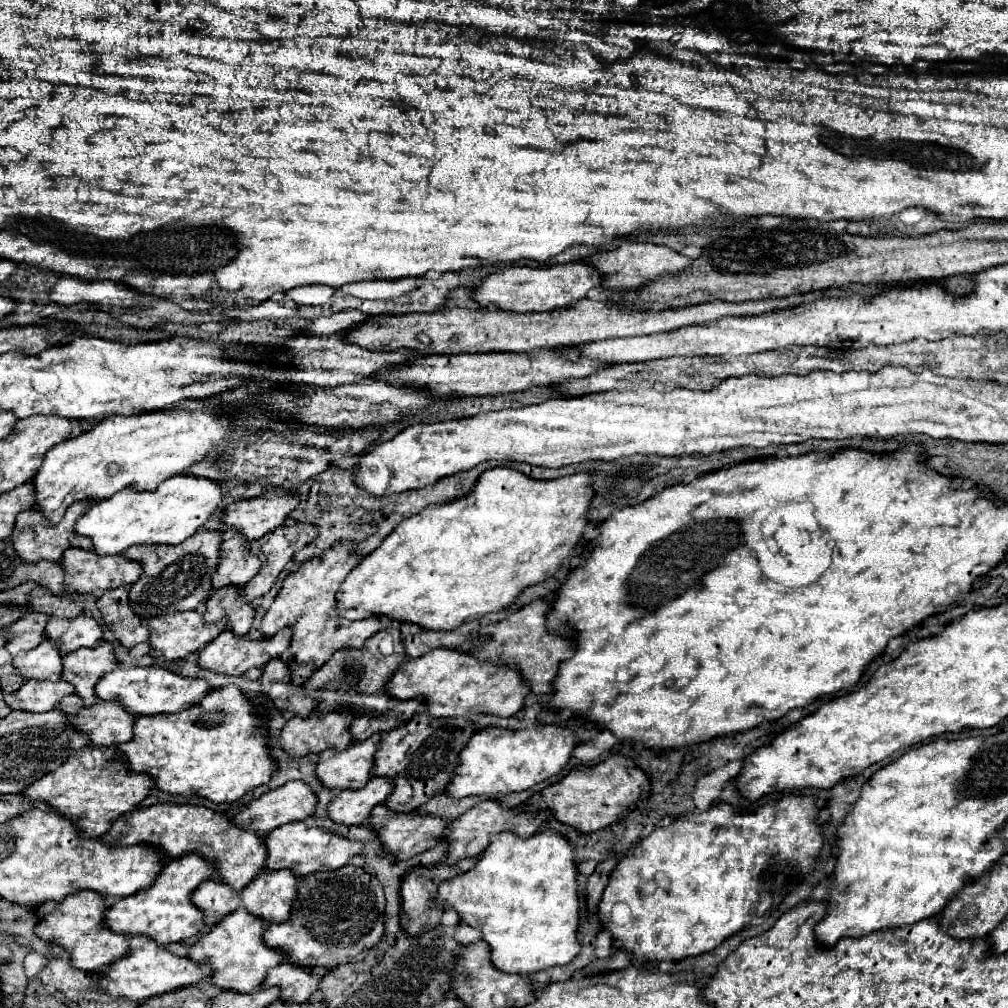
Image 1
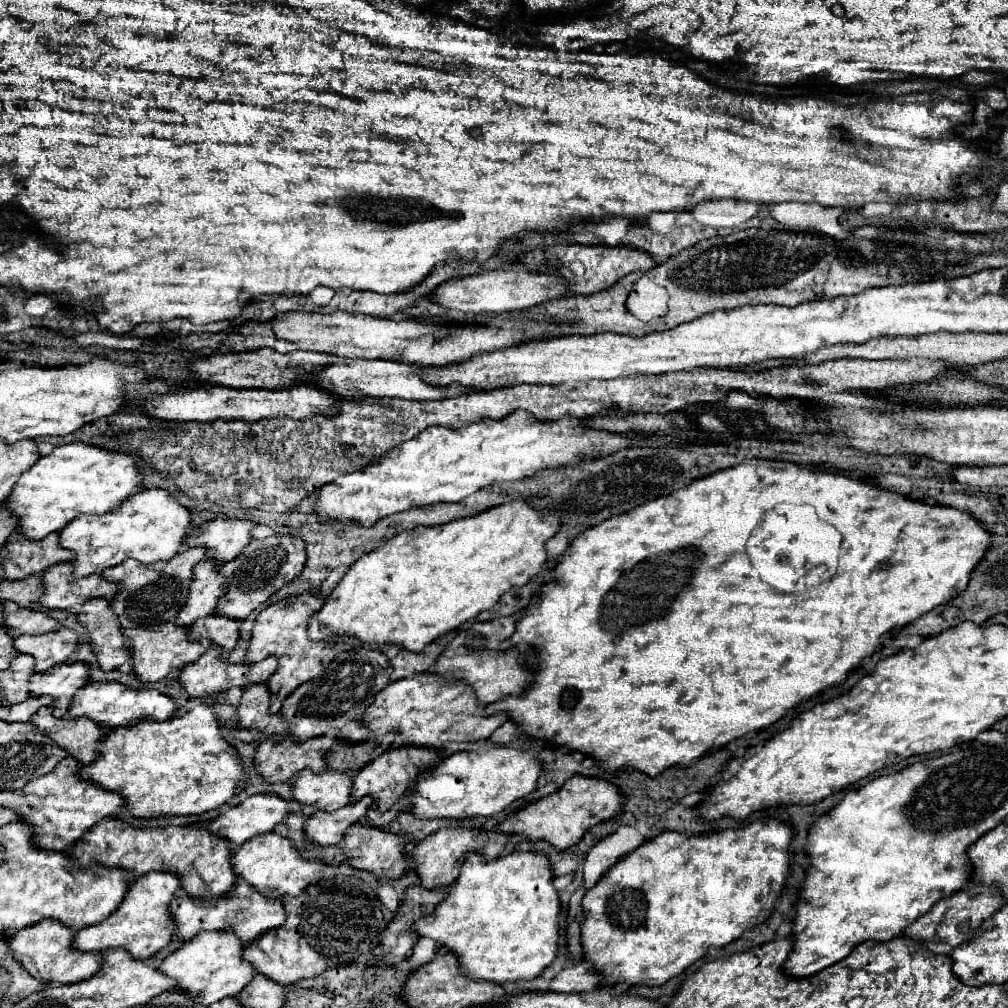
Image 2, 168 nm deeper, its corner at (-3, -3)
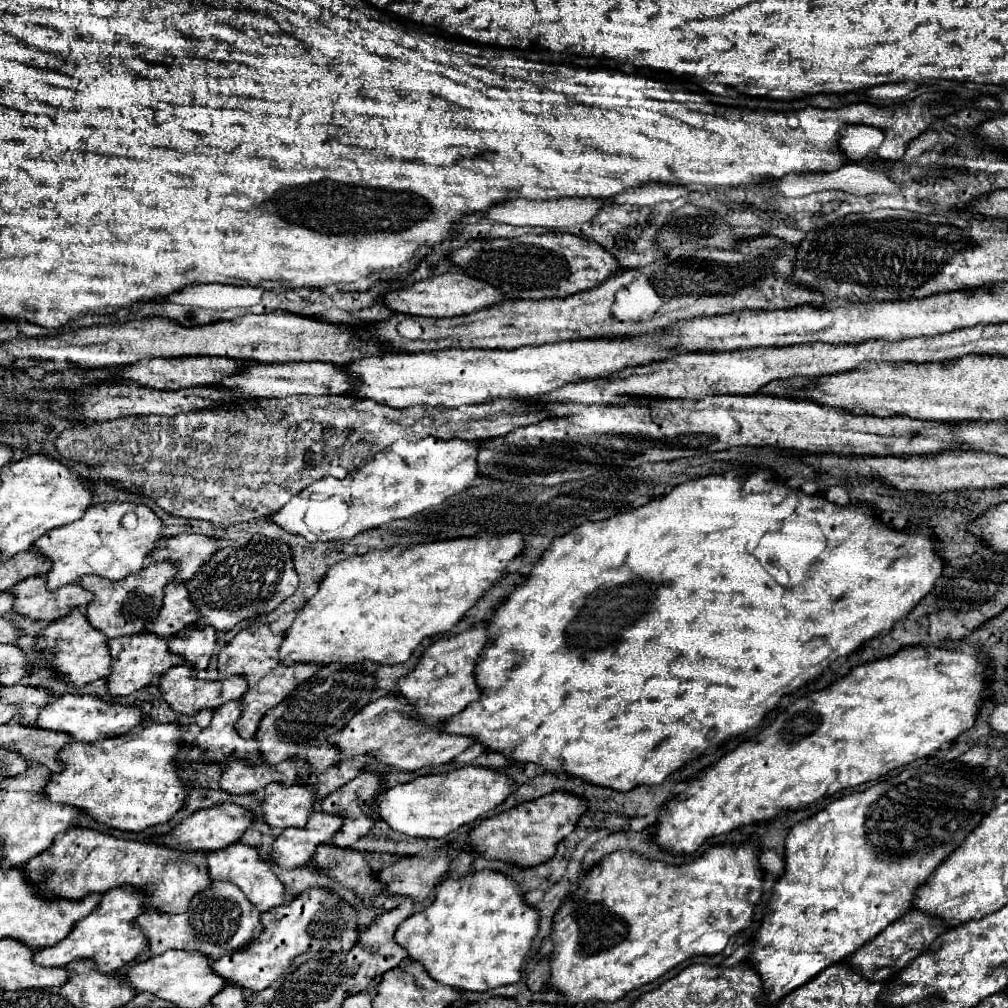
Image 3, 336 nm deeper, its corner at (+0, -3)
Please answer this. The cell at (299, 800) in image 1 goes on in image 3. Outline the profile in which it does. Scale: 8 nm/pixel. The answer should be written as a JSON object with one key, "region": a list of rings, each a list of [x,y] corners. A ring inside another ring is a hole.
{"region":[[[223,803],[223,805],[209,807],[209,809],[199,809],[193,815],[185,817],[175,829],[171,829],[157,843],[177,849],[177,851],[217,851],[239,841],[239,837],[245,833],[251,821],[253,821],[253,815],[247,809],[233,805],[233,803]]]}

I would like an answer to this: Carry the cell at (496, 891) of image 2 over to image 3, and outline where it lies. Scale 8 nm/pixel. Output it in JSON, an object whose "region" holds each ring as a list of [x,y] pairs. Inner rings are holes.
{"region":[[[477,871],[461,879],[445,879],[437,887],[437,899],[419,913],[407,917],[395,931],[395,941],[407,949],[411,961],[419,961],[423,969],[439,983],[461,991],[485,993],[489,989],[517,983],[521,979],[521,967],[537,935],[539,913],[523,901],[521,891],[513,879],[505,879],[501,873]]]}

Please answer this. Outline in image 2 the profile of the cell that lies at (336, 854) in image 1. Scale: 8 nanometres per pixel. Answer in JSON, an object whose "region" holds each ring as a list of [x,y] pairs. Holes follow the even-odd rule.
{"region":[[[264,833],[256,839],[250,839],[242,847],[234,849],[234,871],[242,875],[252,887],[256,887],[262,895],[268,897],[284,897],[284,895],[300,895],[308,883],[318,881],[324,871],[324,861],[320,859],[304,859],[302,851],[288,839],[278,833]]]}

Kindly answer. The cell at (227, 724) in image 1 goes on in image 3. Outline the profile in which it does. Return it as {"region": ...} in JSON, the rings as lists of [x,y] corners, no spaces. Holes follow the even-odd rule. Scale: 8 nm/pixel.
{"region":[[[153,723],[117,739],[101,739],[97,743],[69,741],[57,753],[65,769],[47,781],[45,795],[53,803],[71,805],[87,813],[93,821],[119,831],[139,833],[147,827],[167,823],[183,807],[189,793],[173,761],[181,749],[181,735],[183,727],[175,723]]]}

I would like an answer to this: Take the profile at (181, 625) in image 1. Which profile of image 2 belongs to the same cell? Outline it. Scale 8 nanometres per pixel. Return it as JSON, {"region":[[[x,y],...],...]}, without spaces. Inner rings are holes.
{"region":[[[172,621],[160,623],[160,625],[150,627],[150,629],[126,629],[124,635],[126,635],[128,649],[132,651],[134,671],[146,683],[160,681],[170,671],[182,669],[188,663],[194,663],[210,647],[210,641],[196,641],[196,639],[192,639],[190,633],[188,633],[188,627],[180,627],[180,625],[172,623]]]}

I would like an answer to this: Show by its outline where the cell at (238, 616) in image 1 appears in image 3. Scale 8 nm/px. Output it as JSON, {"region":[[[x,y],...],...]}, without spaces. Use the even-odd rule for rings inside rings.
{"region":[[[187,627],[185,631],[173,635],[169,639],[169,651],[173,655],[181,655],[193,669],[205,669],[209,659],[217,647],[215,629],[195,629]]]}

